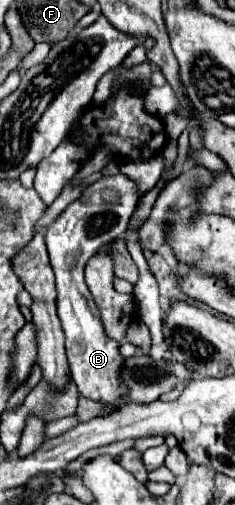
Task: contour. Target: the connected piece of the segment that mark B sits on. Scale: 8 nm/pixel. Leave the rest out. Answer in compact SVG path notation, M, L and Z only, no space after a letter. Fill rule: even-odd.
M103 176L95 184L87 186L83 194L75 202L71 202L45 232L47 252L57 278L57 314L65 332L65 350L73 382L77 384L81 396L109 404L113 406L113 410L119 410L123 406L121 400L125 398L125 394L129 394L129 390L121 386L121 366L125 358L119 354L119 342L105 338L101 314L97 314L97 304L93 302L89 288L85 286L83 270L87 260L103 244L121 238L121 234L127 230L135 202L137 188L127 176Z

